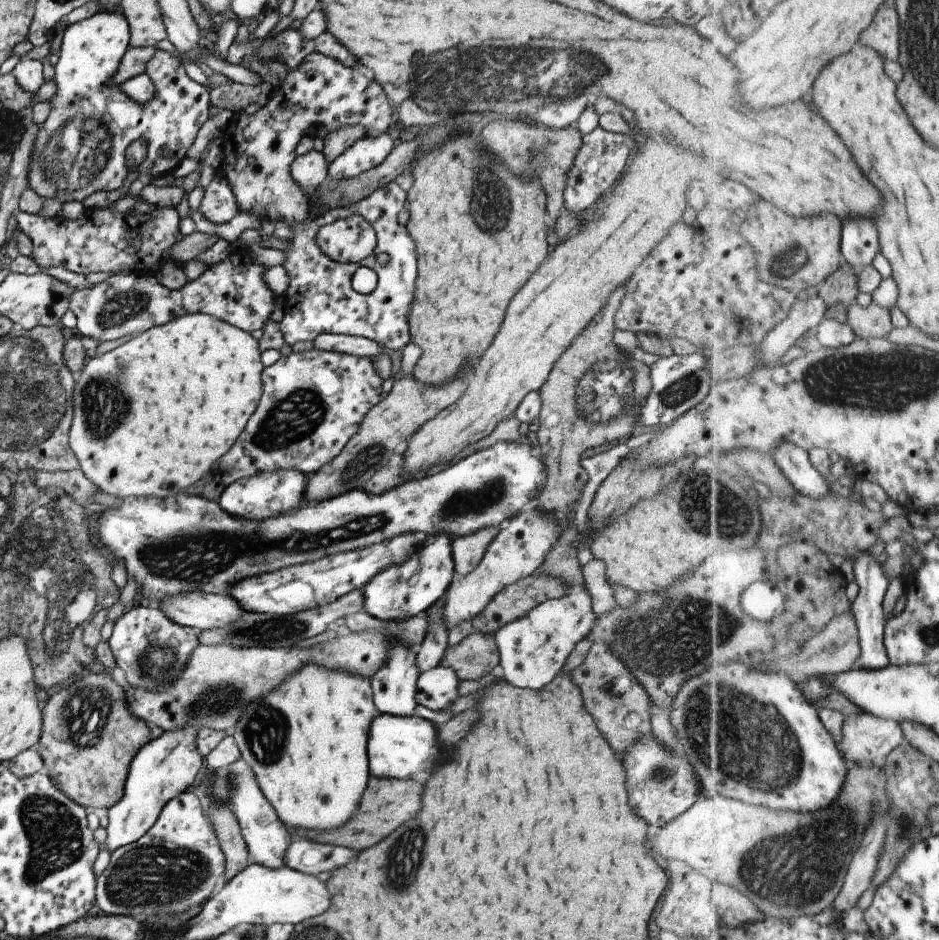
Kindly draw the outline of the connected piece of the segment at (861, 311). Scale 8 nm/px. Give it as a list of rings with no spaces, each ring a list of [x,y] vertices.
[[[854,302],[850,306],[848,321],[860,339],[886,339],[895,329],[890,309],[876,302],[868,307]]]

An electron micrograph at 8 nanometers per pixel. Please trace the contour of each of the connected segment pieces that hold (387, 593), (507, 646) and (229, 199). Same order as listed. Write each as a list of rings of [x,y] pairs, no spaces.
[[[446,533],[425,535],[422,546],[405,561],[390,565],[375,574],[363,586],[364,610],[373,617],[385,621],[405,621],[410,617],[424,614],[442,595],[452,582],[455,571],[451,551],[452,538]]]
[[[574,588],[560,598],[545,599],[526,616],[504,625],[494,633],[499,664],[504,670],[502,678],[520,688],[528,686],[538,690],[550,684],[576,644],[587,638],[596,617],[591,594],[586,588]]]
[[[216,170],[212,181],[206,186],[199,210],[204,218],[214,224],[230,222],[239,212],[234,193],[219,170]]]

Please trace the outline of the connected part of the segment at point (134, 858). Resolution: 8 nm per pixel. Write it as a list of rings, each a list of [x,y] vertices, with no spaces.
[[[181,792],[168,801],[158,815],[154,826],[132,844],[124,845],[110,852],[111,859],[108,866],[95,877],[96,903],[106,915],[128,915],[156,917],[174,910],[174,915],[186,912],[190,908],[200,906],[208,900],[214,892],[225,871],[225,856],[217,834],[205,812],[205,804],[198,792]]]

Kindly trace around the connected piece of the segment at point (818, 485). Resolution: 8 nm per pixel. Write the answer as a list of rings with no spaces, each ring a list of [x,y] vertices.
[[[786,441],[773,453],[780,468],[794,483],[798,492],[821,499],[832,493],[821,470],[812,464],[810,454],[796,443]]]

